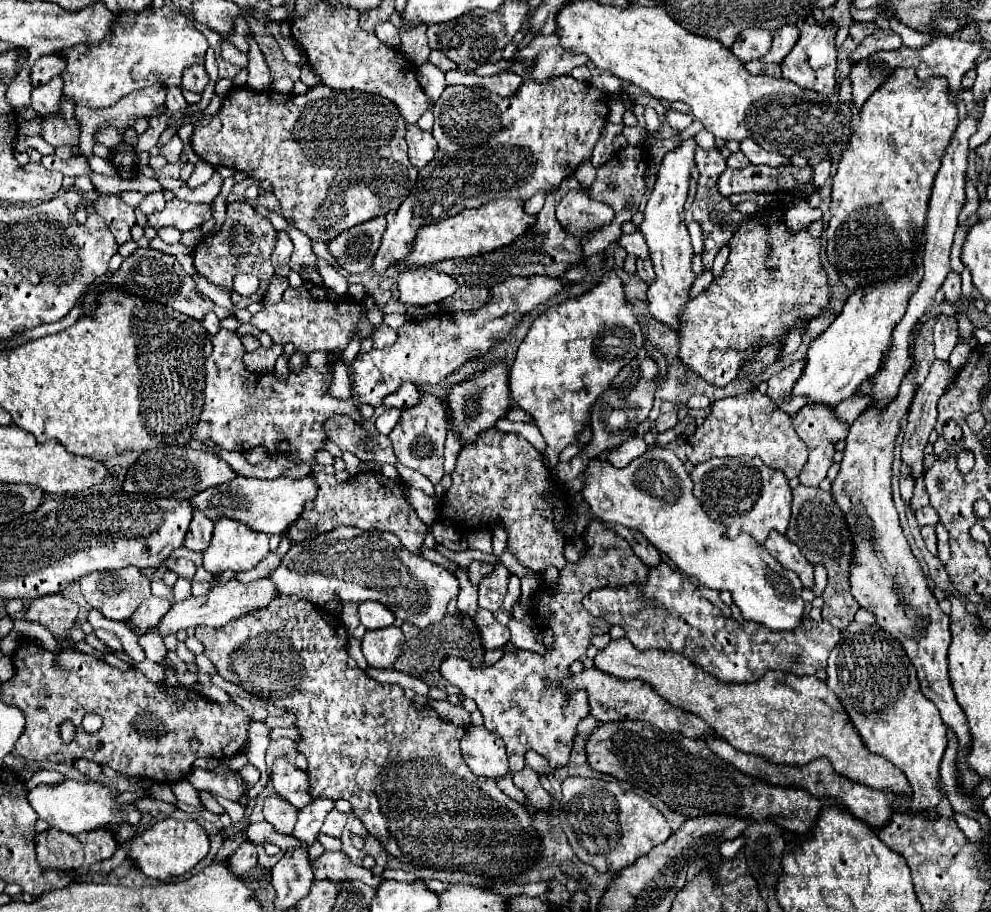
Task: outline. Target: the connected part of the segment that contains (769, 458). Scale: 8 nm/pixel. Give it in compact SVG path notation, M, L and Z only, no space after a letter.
M758 389L714 401L712 413L706 417L704 425L700 425L688 439L686 455L694 465L726 455L760 457L768 467L782 469L788 479L794 479L808 461L806 445L792 429L790 415L776 409L774 401L768 395L762 395Z

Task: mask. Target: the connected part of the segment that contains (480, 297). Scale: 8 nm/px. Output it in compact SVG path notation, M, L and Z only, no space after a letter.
M460 287L450 299L444 299L440 303L442 313L472 313L478 311L480 307L484 307L484 303L488 303L490 299L490 291L484 287Z

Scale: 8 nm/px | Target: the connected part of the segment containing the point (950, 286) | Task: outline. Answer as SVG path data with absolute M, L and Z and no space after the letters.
M952 271L952 273L946 277L942 289L944 289L944 295L946 295L946 299L948 299L950 303L958 303L958 305L960 305L962 297L960 297L960 275L958 275L958 273Z

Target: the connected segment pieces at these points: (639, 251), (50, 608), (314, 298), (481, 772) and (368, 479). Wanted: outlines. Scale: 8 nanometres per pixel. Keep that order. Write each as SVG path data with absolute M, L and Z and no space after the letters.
M640 231L632 233L632 235L622 235L616 241L622 249L626 249L630 255L640 257L640 259L648 259L648 247L644 243L644 235L640 235Z
M60 593L34 599L30 603L30 609L26 611L28 621L36 621L46 629L50 629L62 645L68 645L64 643L64 633L66 629L76 625L76 615L78 615L78 605L70 599L64 599Z
M302 283L298 289L288 289L280 303L264 307L260 313L256 313L250 321L254 327L266 331L274 343L294 343L296 351L302 351L310 355L312 351L334 351L334 349L346 349L348 341L352 339L352 329L360 327L360 337L372 335L374 347L384 349L396 341L396 331L388 325L382 325L378 331L372 329L372 325L366 319L366 307L362 303L352 303L348 297L340 297L328 287L318 287L310 283Z
M470 725L460 739L460 749L470 771L478 777L504 777L508 773L508 757L500 735L482 725Z
M322 471L314 473L314 479L318 485L318 497L306 503L300 519L286 531L286 537L290 541L294 543L308 541L340 525L352 525L366 531L368 529L390 531L400 539L400 543L408 551L420 555L420 547L424 545L424 537L426 537L426 531L430 531L430 527L418 519L416 511L404 499L404 483L400 479L388 479L382 473L358 473L352 479L338 483L334 475L328 475Z

